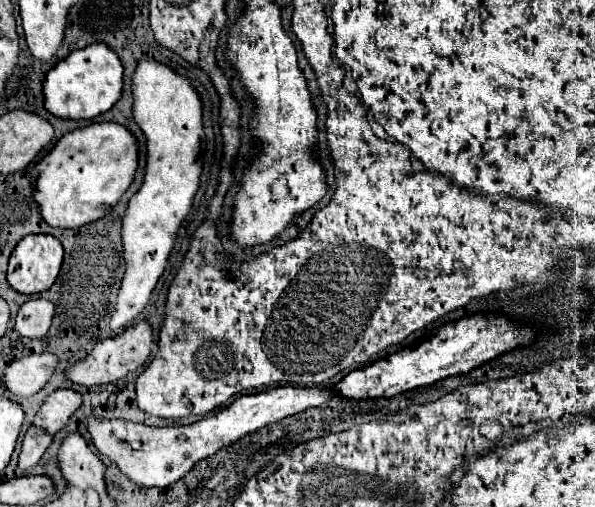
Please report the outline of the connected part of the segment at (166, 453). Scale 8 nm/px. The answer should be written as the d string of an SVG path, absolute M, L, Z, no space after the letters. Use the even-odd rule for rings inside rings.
M275 386L269 390L261 390L257 394L245 394L239 396L231 406L223 408L221 412L203 418L189 426L165 426L165 428L153 428L145 424L135 424L127 420L107 420L107 418L95 418L87 416L87 430L91 434L91 440L95 448L109 456L119 470L131 478L133 482L141 486L155 486L155 488L167 488L169 484L183 478L191 466L195 466L199 460L213 456L223 446L233 444L235 440L253 434L255 430L279 422L287 416L299 414L311 406L319 406L325 400L333 396L331 390L319 392L317 388L297 388L297 386ZM131 440L141 440L143 448L139 452L131 450Z

